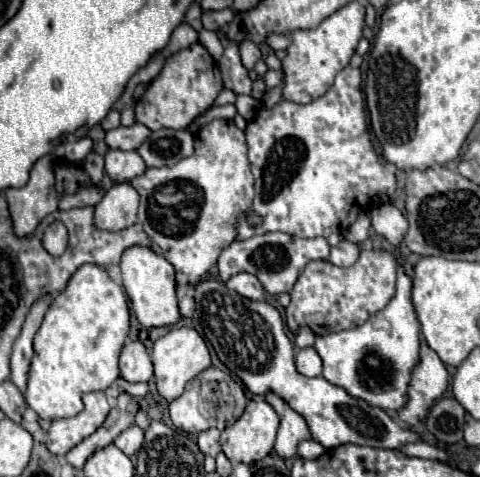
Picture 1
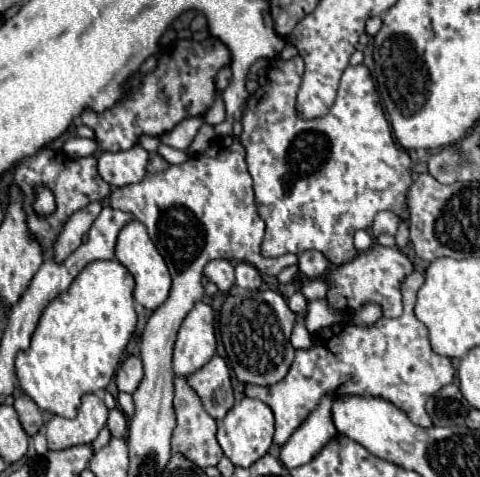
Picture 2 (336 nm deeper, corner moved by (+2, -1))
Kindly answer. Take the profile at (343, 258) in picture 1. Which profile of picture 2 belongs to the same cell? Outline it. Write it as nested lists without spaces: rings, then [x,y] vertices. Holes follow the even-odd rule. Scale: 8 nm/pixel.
[[[304,251],[300,255],[298,267],[300,267],[300,275],[302,277],[306,277],[306,279],[318,279],[318,277],[326,275],[330,263],[328,263],[328,259],[320,251]]]

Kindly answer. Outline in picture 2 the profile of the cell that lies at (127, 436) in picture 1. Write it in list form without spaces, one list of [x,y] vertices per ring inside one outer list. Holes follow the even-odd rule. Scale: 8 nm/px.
[[[112,409],[108,413],[108,423],[106,427],[110,429],[112,437],[124,437],[126,435],[126,429],[128,429],[128,423],[126,423],[126,417],[120,409]]]

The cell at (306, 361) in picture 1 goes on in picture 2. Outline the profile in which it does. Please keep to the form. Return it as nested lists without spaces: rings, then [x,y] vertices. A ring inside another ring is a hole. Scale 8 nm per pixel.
[[[296,321],[294,329],[292,329],[292,337],[290,337],[294,349],[308,349],[314,343],[314,337],[308,333],[308,329],[304,327],[302,321]]]

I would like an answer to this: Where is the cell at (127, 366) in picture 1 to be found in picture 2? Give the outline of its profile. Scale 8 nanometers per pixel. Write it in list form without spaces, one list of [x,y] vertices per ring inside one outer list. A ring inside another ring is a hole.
[[[130,355],[128,359],[122,361],[122,365],[116,371],[116,385],[120,391],[132,395],[138,389],[142,377],[144,377],[144,369],[142,369],[140,357]]]

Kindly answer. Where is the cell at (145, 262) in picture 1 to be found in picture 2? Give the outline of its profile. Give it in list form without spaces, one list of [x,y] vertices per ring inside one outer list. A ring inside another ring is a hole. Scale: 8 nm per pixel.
[[[130,221],[128,225],[124,225],[124,229],[120,229],[120,235],[118,235],[118,241],[116,241],[116,259],[134,275],[136,279],[136,289],[134,289],[134,299],[154,311],[158,309],[168,293],[170,293],[170,273],[168,273],[168,267],[164,263],[164,257],[158,253],[156,245],[152,243],[152,239],[148,237],[148,231],[146,231],[146,225],[140,223],[140,221]]]

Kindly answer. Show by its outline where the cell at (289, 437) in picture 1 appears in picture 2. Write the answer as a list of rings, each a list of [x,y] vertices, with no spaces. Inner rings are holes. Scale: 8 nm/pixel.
[[[412,271],[402,285],[402,297],[404,297],[404,313],[398,319],[380,319],[374,325],[332,325],[314,335],[314,343],[308,349],[298,349],[296,359],[288,371],[288,375],[278,381],[276,385],[270,387],[260,387],[260,385],[246,385],[246,395],[264,401],[276,417],[276,433],[274,433],[274,443],[284,445],[288,437],[294,433],[294,429],[308,417],[310,411],[316,409],[320,399],[324,395],[330,397],[346,397],[346,395],[362,395],[362,397],[380,397],[384,401],[394,403],[398,409],[402,409],[412,423],[420,427],[430,427],[432,421],[424,409],[426,401],[444,385],[452,383],[454,379],[454,367],[448,357],[442,357],[432,351],[430,341],[428,341],[428,329],[424,323],[420,323],[414,315],[414,303],[416,303],[416,293],[424,285],[424,275],[418,271]]]

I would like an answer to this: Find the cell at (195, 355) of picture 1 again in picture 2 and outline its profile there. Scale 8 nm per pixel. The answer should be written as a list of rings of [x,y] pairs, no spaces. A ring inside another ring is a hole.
[[[198,301],[180,325],[174,345],[172,369],[176,375],[186,377],[206,365],[214,353],[214,309],[208,303]]]

